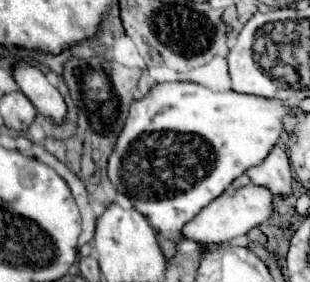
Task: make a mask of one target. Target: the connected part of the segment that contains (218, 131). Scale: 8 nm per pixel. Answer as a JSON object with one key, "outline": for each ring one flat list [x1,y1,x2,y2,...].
{"outline":[[228,51,223,56,217,54,201,62,203,84,206,78,209,84,209,77,213,75,213,90,189,82,165,82,157,84,147,98,133,102,125,128,119,134,115,150,109,158,109,180,119,192,133,200,137,210,147,216,149,224,161,234,161,248,167,258,171,258,173,246,181,240,183,224,195,218,211,200,221,196,237,176,263,162,263,158,267,158,271,148,279,144,285,132,283,118,293,114,293,108,279,100,237,94,231,90]]}

